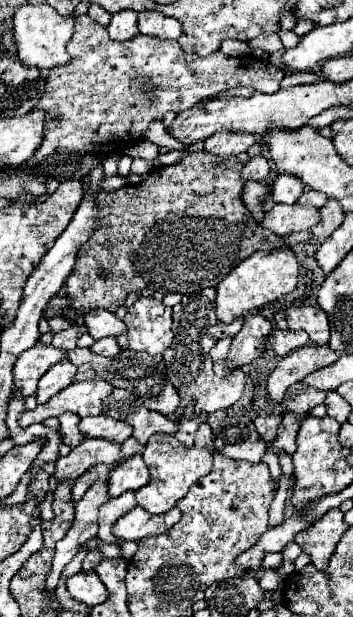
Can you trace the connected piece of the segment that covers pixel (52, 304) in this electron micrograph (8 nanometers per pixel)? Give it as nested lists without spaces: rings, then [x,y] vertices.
[[[54,296],[50,302],[48,302],[48,308],[46,308],[46,312],[44,312],[44,316],[46,318],[52,318],[52,316],[56,316],[56,314],[60,314],[64,308],[68,308],[70,304],[68,304],[68,300],[66,298],[60,298],[60,296]]]

